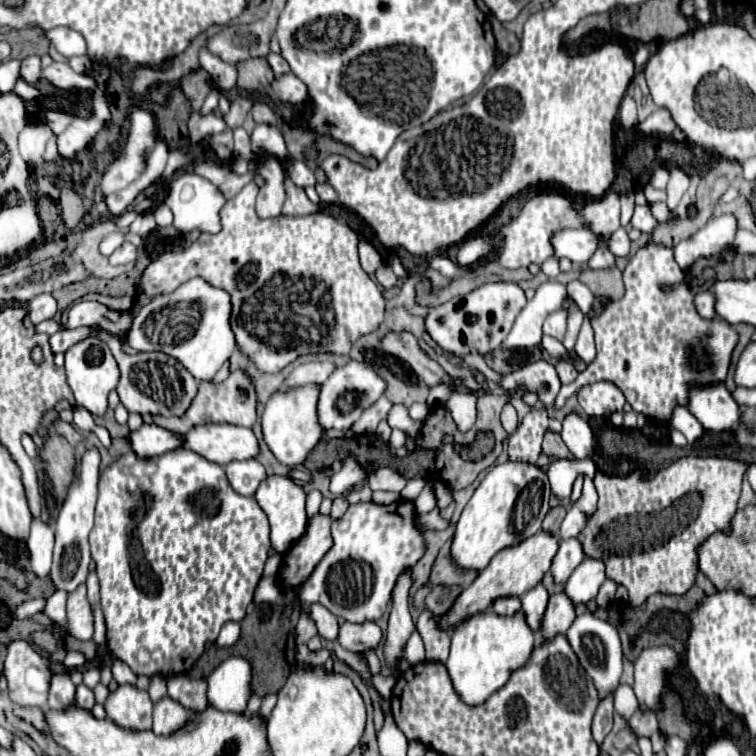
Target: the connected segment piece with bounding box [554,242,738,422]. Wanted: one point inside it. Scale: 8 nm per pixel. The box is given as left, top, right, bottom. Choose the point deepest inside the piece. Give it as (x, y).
(649, 342)

